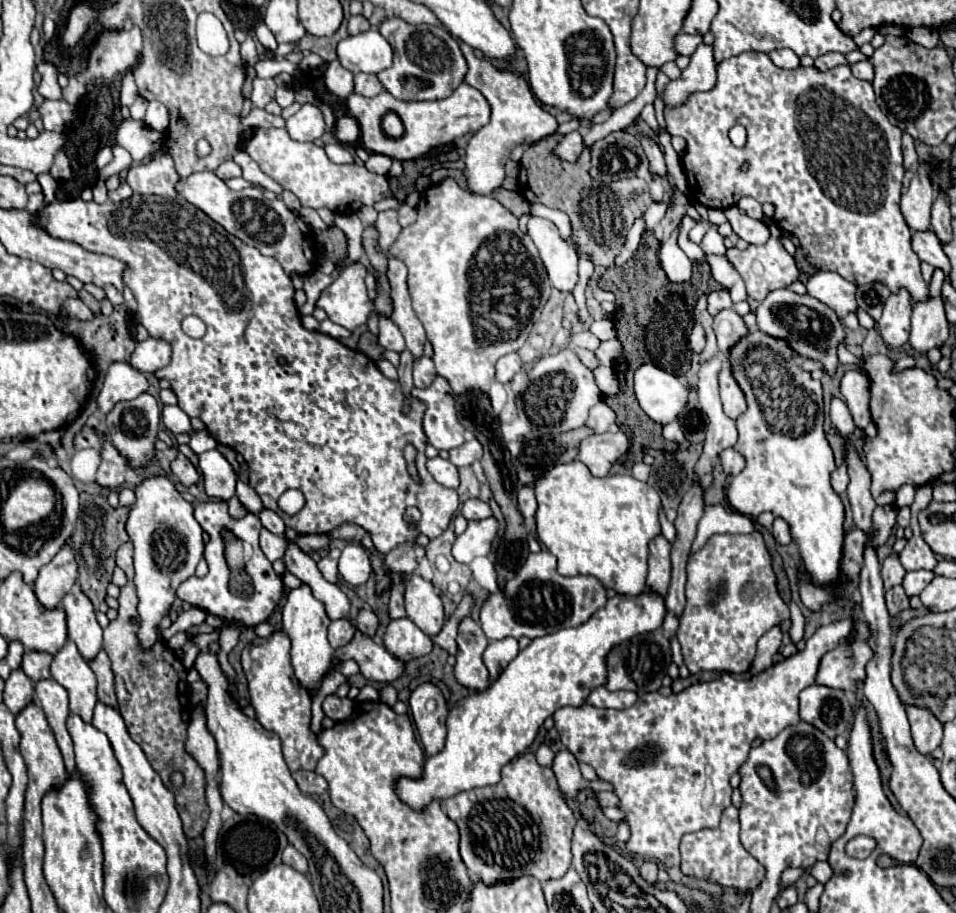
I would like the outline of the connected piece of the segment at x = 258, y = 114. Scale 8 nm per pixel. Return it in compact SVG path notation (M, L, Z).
M252 107L252 111L246 117L240 117L240 123L248 125L248 127L284 127L282 117L272 115L260 107Z

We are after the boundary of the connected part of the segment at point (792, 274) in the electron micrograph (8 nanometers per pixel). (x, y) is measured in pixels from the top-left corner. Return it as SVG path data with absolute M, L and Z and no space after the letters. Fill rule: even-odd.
M774 231L772 237L768 239L768 243L764 243L764 245L748 245L744 251L732 247L732 249L726 251L726 257L730 259L730 263L732 263L732 265L738 269L738 273L742 275L750 299L762 301L770 291L788 287L792 281L798 279L796 261L794 261L794 257L778 243L778 237L780 237L780 231L778 231L778 233Z

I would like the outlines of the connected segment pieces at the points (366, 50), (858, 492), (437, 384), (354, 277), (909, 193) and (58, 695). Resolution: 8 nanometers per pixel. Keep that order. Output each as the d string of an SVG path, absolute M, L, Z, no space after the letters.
M378 29L348 35L338 43L336 55L342 67L352 73L380 73L392 63L392 47Z
M846 453L846 463L848 463L848 475L850 475L846 493L854 511L854 525L860 527L862 531L872 531L870 515L876 503L870 495L870 473L864 467L858 453Z
M436 377L426 389L412 389L412 397L426 403L424 413L424 433L428 443L436 449L454 449L464 443L464 427L458 421L454 393L444 377Z
M348 261L338 277L328 285L316 301L316 307L324 309L328 319L354 331L358 325L366 323L368 313L372 311L372 303L366 295L364 279L368 275L368 267L362 261Z
M920 163L914 181L902 195L902 215L910 229L924 231L930 229L930 209L934 203L934 187L930 181L930 167L928 163Z
M40 679L40 681L36 681L36 697L40 701L40 707L46 713L46 719L50 723L54 735L56 735L56 741L64 755L66 767L74 767L72 739L66 731L66 719L70 715L66 689L60 683L56 683L54 679Z

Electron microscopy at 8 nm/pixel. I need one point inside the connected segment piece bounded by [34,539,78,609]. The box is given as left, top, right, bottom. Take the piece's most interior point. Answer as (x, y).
(57, 578)

